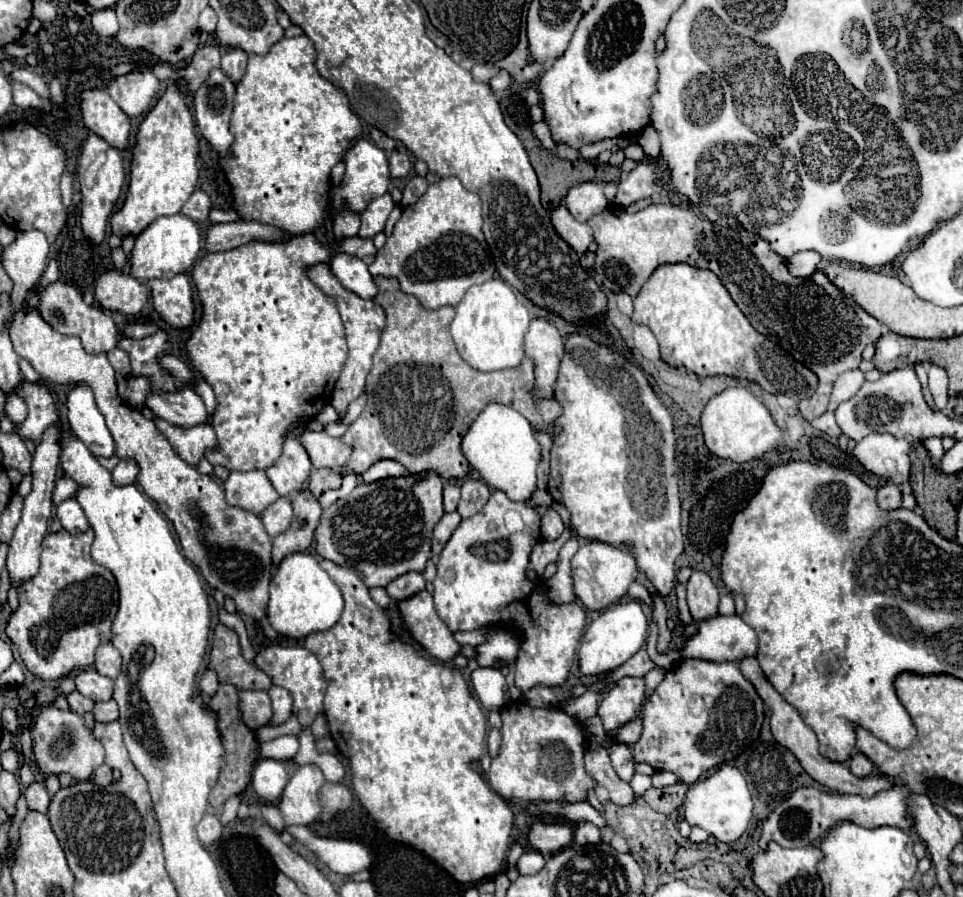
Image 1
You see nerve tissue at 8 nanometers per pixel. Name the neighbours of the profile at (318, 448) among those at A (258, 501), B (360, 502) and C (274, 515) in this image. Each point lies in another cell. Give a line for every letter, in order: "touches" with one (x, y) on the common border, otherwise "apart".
A: apart
B: apart
C: apart

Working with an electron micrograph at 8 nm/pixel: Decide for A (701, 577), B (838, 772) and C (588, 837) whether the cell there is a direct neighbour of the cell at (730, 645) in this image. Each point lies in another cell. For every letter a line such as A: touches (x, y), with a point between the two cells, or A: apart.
A: touches (708, 618)
B: touches (746, 656)
C: apart

